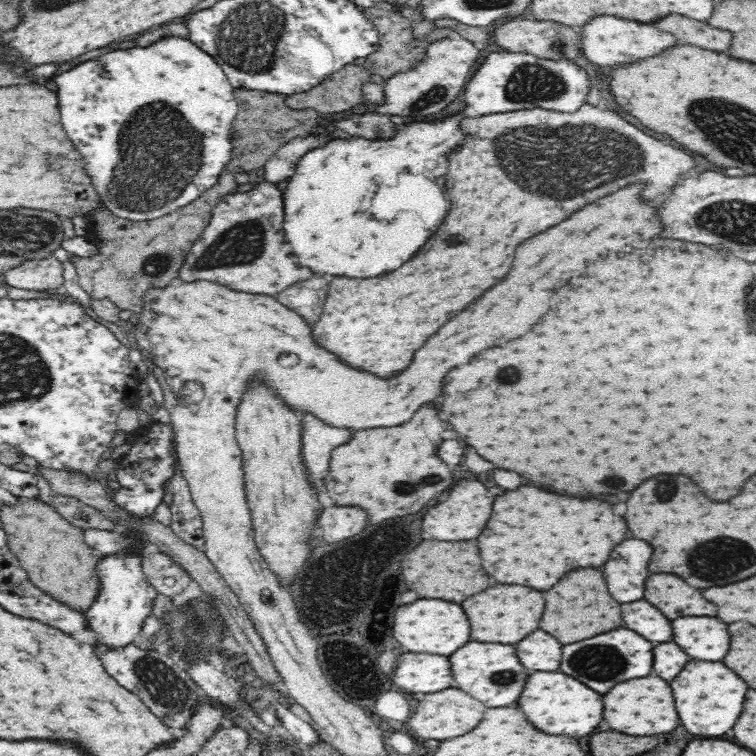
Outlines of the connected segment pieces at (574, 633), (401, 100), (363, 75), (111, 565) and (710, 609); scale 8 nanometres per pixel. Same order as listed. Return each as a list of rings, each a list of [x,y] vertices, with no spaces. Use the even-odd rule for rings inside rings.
[[[574,570],[564,576],[550,592],[544,594],[546,598],[546,612],[540,618],[540,628],[554,638],[558,638],[562,644],[568,642],[580,642],[580,638],[592,638],[592,634],[602,634],[604,630],[596,628],[620,628],[622,618],[620,618],[620,604],[610,598],[606,592],[606,582],[604,576],[598,570]],[[590,604],[608,604],[608,610],[572,610],[572,608],[582,608]]]
[[[442,38],[440,42],[428,45],[428,52],[424,62],[418,64],[416,70],[396,73],[384,80],[384,102],[376,107],[376,112],[386,113],[389,116],[434,116],[442,112],[448,104],[452,104],[460,92],[466,88],[466,82],[472,76],[472,70],[478,68],[478,60],[482,52],[468,40],[452,40]]]
[[[352,63],[337,70],[312,90],[283,98],[288,98],[286,105],[294,110],[308,108],[323,113],[344,113],[364,101],[363,86],[370,82],[370,78],[372,73],[365,66]]]
[[[114,554],[101,556],[100,596],[90,609],[83,613],[85,626],[94,634],[97,649],[121,650],[132,645],[144,620],[152,615],[157,590],[150,584],[141,567],[142,555]]]
[[[652,574],[646,580],[644,590],[644,598],[652,606],[656,606],[668,620],[692,614],[716,616],[716,606],[712,606],[712,602],[708,602],[700,594],[700,590],[688,586],[674,574]]]

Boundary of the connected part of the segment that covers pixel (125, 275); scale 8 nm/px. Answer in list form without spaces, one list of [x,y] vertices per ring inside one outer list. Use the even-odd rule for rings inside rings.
[[[224,170],[218,182],[207,190],[200,199],[161,218],[150,221],[130,221],[119,218],[104,208],[98,214],[86,216],[88,225],[83,236],[98,244],[98,256],[83,258],[71,255],[78,282],[93,300],[108,299],[120,307],[130,310],[134,315],[144,312],[144,296],[148,290],[166,288],[172,278],[178,278],[180,267],[193,242],[209,224],[209,216],[227,194],[236,192],[234,173]]]

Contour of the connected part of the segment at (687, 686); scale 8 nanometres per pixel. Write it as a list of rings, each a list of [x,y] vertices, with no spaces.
[[[688,662],[680,670],[680,674],[670,682],[674,704],[680,716],[680,724],[696,736],[722,736],[726,730],[730,730],[740,716],[744,696],[748,686],[732,674],[722,662]]]

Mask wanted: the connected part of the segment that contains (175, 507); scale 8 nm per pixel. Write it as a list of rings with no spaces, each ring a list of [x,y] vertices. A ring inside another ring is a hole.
[[[175,436],[170,439],[169,445],[174,469],[168,480],[173,496],[169,505],[172,513],[171,529],[176,536],[182,538],[189,545],[203,548],[203,524],[199,510],[192,500],[188,481],[184,478],[184,473],[179,466],[178,441]]]

